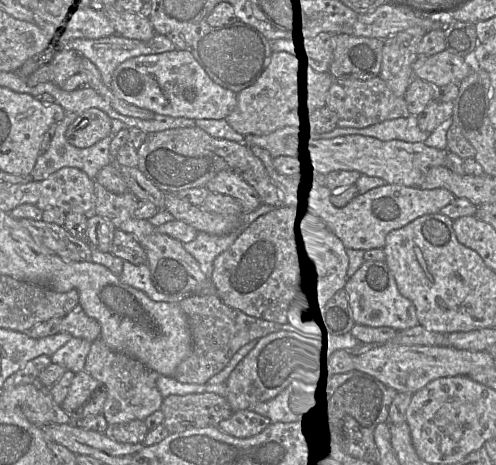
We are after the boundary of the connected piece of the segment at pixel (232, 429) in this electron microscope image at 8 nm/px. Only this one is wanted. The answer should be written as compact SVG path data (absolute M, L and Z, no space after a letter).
M239 410L218 424L224 433L236 438L250 438L260 434L270 425L270 420L251 410Z

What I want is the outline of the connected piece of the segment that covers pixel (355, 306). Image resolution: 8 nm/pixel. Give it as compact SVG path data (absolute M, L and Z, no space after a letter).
M364 261L359 269L347 279L345 290L348 295L351 315L356 324L371 327L391 327L397 331L418 324L414 304L400 294L396 281L385 262Z

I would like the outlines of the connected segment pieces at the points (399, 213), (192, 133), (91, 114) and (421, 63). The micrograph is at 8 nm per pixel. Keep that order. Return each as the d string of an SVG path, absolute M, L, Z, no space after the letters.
M325 184L308 190L303 196L303 201L319 213L348 249L364 251L383 249L385 238L390 231L399 229L420 216L440 213L440 210L454 199L455 196L446 189L421 189L397 184L384 184L357 194L342 206L332 202L332 191Z
M191 126L191 127L184 127L184 128L174 128L174 129L168 129L160 132L153 132L153 133L148 133L146 135L146 138L144 142L140 145L140 147L137 150L137 155L138 155L138 165L137 168L139 171L158 189L163 191L164 193L169 192L169 193L178 193L183 190L191 189L191 188L205 188L206 184L214 178L220 171L223 170L232 170L237 172L250 186L252 186L242 175L242 172L245 169L251 169L253 172L261 172L261 171L266 171L265 166L263 165L262 161L257 158L256 156L253 155L253 153L250 151L247 145L244 143L237 143L234 141L227 141L225 139L220 139L220 138L214 138L210 136L208 133L200 129L199 127L196 126Z
M90 108L76 117L65 132L69 144L87 148L111 134L112 119L98 108Z
M447 50L432 56L418 56L412 65L414 77L435 87L460 84L471 72L471 62Z

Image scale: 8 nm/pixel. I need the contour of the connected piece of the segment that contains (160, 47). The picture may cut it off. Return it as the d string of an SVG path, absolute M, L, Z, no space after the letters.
M155 34L148 40L135 40L120 35L99 39L74 39L58 42L63 48L73 49L93 63L104 84L109 85L116 67L124 61L140 55L159 54L175 50L175 45L165 36Z

